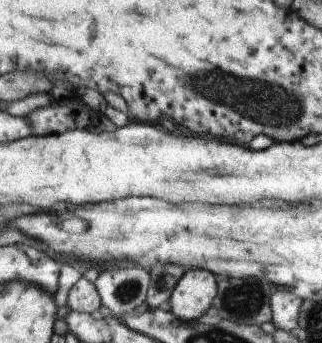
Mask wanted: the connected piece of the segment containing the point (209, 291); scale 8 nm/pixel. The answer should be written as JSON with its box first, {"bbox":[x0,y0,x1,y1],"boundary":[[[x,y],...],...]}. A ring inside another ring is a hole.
{"bbox":[167,267,218,321],"boundary":[[[195,267],[186,269],[167,302],[175,317],[183,321],[193,321],[213,306],[217,292],[218,282],[213,273]]]}

